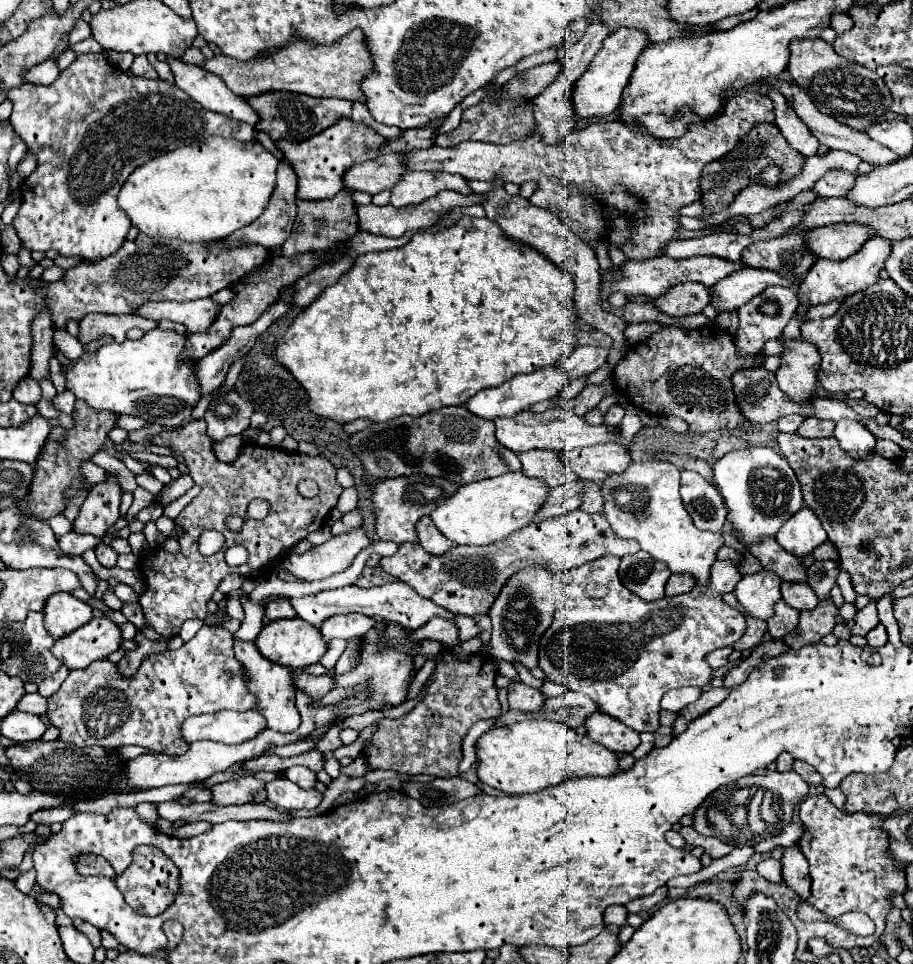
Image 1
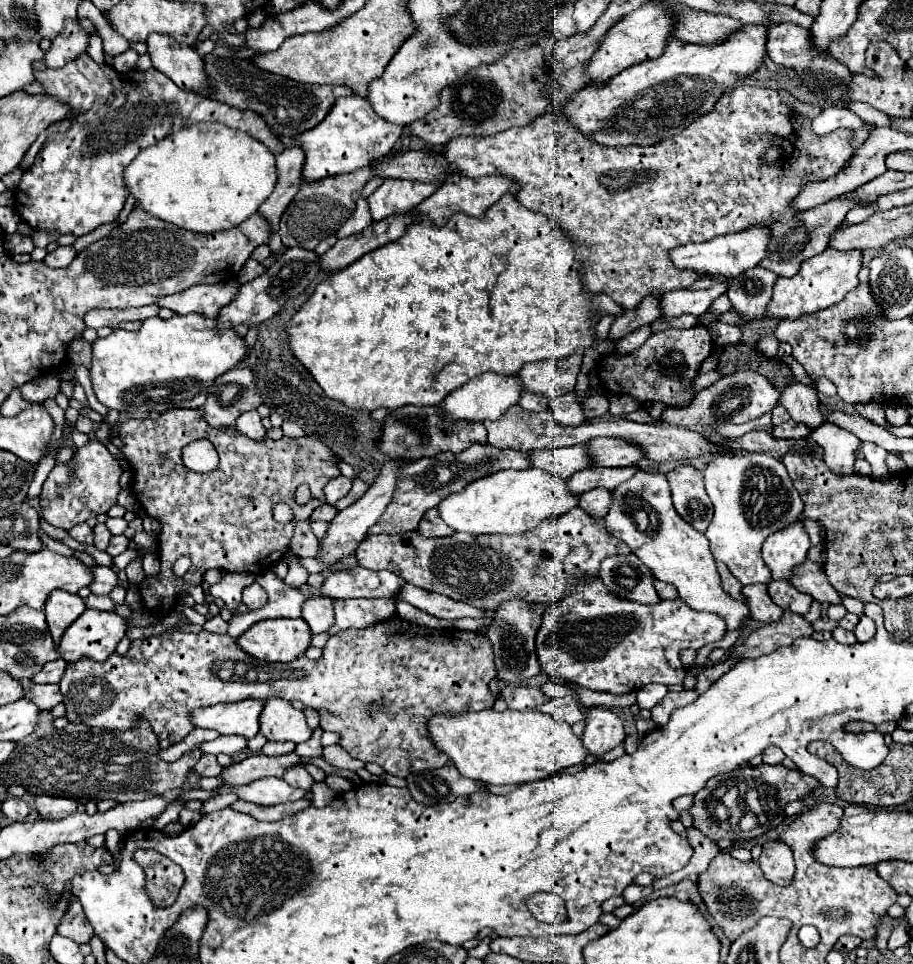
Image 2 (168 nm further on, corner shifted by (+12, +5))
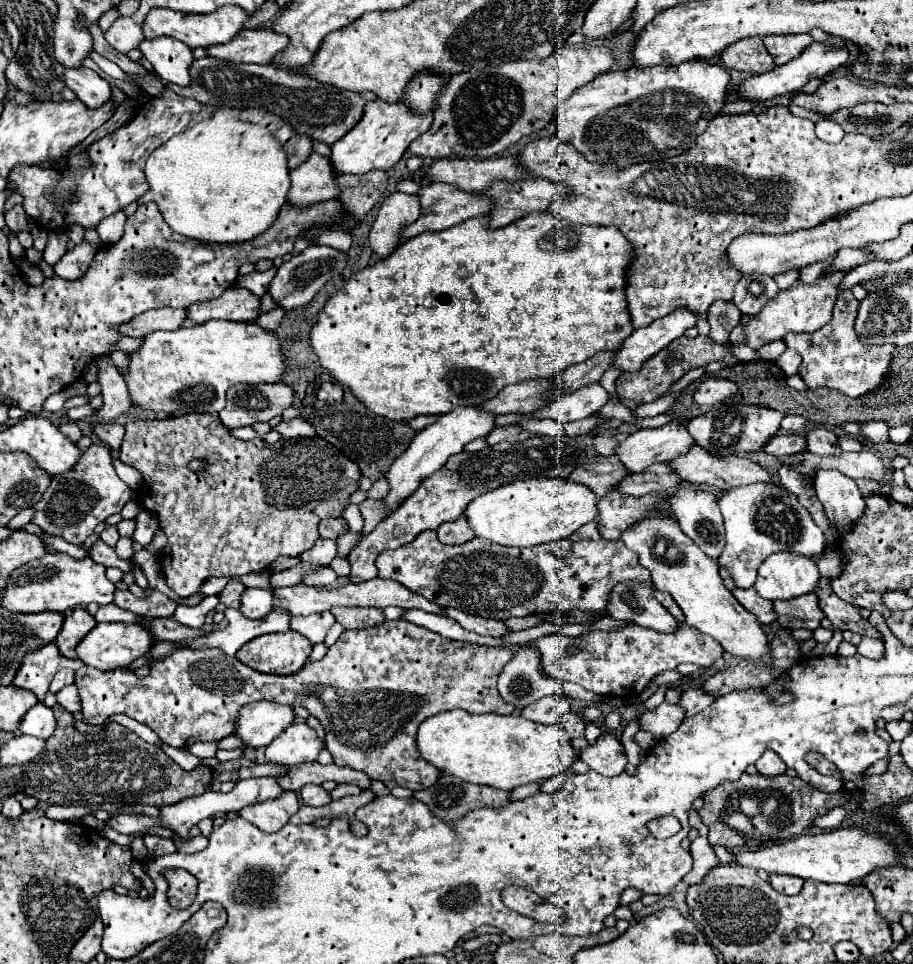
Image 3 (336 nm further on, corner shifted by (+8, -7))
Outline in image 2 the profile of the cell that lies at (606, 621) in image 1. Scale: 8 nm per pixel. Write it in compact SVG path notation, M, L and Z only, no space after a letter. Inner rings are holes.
M587 577L585 581L577 581L575 587L571 587L561 603L551 607L535 637L537 647L537 659L541 663L541 671L549 677L563 679L567 683L575 683L579 687L587 687L591 691L611 693L611 695L625 695L633 693L649 683L663 683L663 685L675 685L683 683L687 677L687 669L681 663L681 649L699 649L707 643L719 641L727 633L725 621L717 613L705 613L695 611L685 601L677 599L665 599L655 605L641 605L635 601L619 599L613 595L601 577Z

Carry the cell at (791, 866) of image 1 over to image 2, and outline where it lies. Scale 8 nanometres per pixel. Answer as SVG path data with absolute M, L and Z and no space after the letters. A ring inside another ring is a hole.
M775 839L763 843L763 853L759 857L759 867L765 873L769 881L775 885L789 885L793 881L795 863L793 863L793 851L787 843Z

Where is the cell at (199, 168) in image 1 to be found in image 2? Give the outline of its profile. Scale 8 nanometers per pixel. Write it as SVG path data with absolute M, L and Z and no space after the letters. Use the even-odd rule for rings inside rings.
M221 123L185 127L139 151L123 173L125 189L149 215L193 233L237 227L271 195L277 183L275 155L257 139Z

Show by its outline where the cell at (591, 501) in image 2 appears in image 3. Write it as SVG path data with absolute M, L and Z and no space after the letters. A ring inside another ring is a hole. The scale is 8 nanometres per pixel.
M613 491L599 499L599 531L605 539L617 541L623 531L647 519L651 513L667 513L671 519L675 519L669 505L669 497L663 493L631 497Z

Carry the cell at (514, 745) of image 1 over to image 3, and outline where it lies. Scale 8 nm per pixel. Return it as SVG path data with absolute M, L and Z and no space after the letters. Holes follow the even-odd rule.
M463 709L427 717L417 731L417 749L441 773L505 791L531 781L543 781L569 769L577 761L571 737L559 725L537 725L521 715L473 715Z

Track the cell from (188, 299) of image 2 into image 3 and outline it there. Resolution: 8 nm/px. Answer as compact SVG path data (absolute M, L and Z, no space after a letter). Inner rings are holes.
M229 287L219 299L211 303L195 303L187 309L187 317L195 323L211 319L227 321L253 321L261 315L261 299L243 287Z

